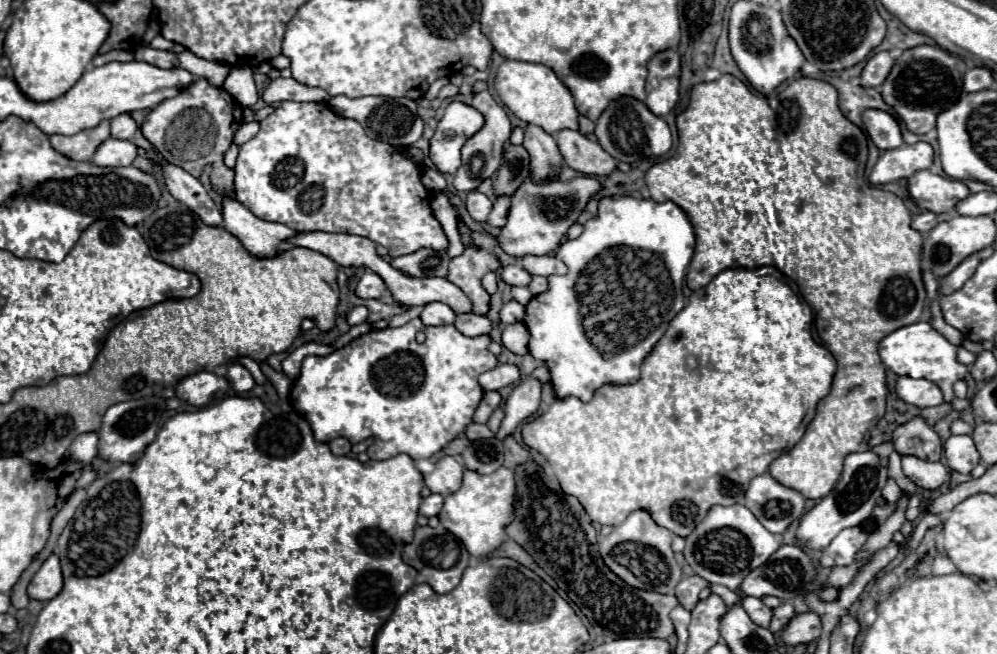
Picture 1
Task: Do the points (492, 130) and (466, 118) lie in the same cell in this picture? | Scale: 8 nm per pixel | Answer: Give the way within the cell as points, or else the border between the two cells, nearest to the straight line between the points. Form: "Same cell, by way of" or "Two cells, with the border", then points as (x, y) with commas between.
Two cells, with the border (453, 175), (461, 166), (461, 149), (463, 145), (469, 137), (477, 133), (485, 124), (483, 115), (470, 105)

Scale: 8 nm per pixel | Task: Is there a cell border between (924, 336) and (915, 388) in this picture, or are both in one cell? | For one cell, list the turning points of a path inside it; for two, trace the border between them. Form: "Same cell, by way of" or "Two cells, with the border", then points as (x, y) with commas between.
Two cells, with the border (898, 376), (927, 379), (927, 381), (935, 383), (944, 395), (944, 402)

